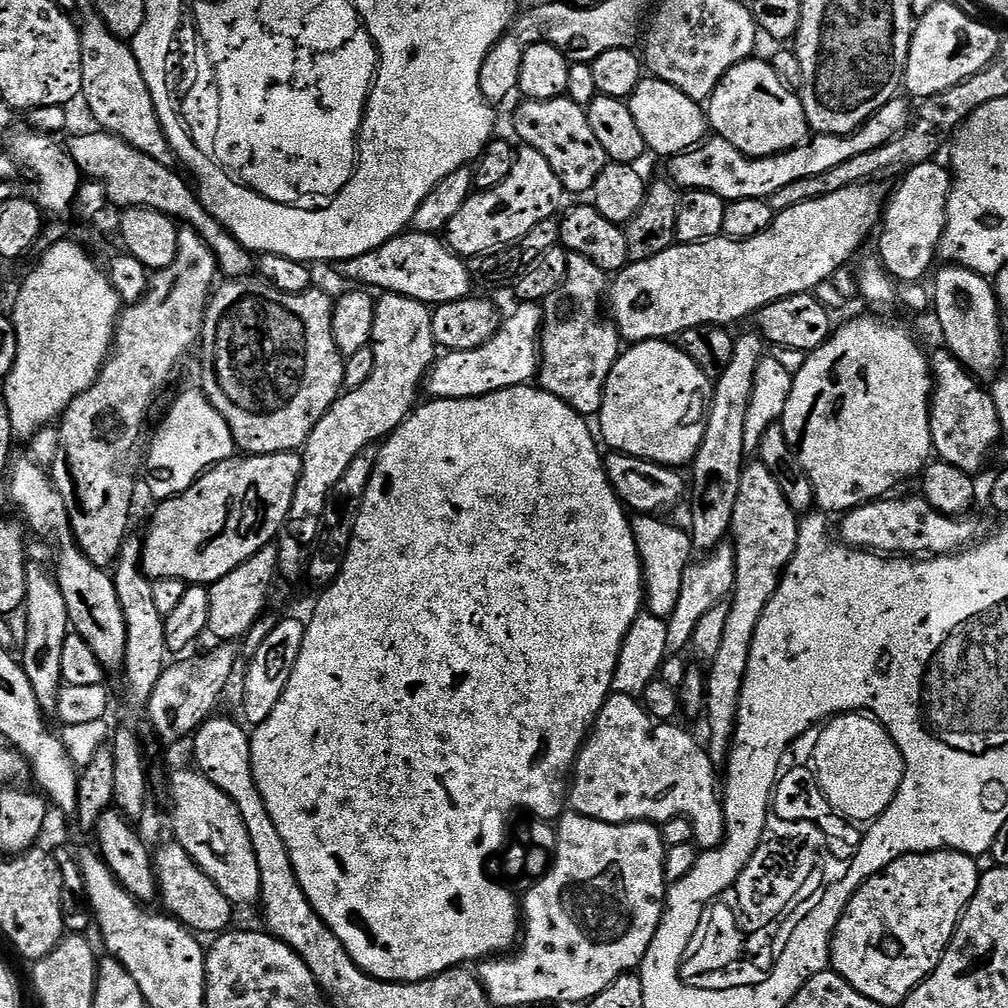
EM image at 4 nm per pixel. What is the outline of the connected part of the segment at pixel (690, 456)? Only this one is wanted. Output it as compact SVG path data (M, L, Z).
M641 340L625 347L610 370L598 413L600 432L609 444L607 447L652 464L691 465L698 454L698 446L702 446L713 387L713 381L707 374L698 370L698 366L694 366L694 362L690 362L688 355L675 343L668 340Z

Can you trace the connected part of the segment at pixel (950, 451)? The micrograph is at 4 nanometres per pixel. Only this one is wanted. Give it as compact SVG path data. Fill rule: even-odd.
M947 350L931 353L932 370L932 446L935 455L958 470L979 474L988 464L996 443L1002 439L998 410L994 410L991 391L980 389L981 381Z

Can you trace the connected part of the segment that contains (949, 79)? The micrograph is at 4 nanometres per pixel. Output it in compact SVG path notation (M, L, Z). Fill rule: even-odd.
M937 2L914 24L908 65L904 71L903 87L906 92L908 88L907 95L927 98L942 90L950 90L950 86L958 86L992 63L1000 49L1001 39L1001 33L998 34L990 25L967 16L958 5Z

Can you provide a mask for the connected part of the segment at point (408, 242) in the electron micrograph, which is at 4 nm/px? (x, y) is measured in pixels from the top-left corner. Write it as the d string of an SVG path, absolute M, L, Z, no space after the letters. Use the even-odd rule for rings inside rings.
M411 230L401 232L400 235L390 238L382 246L378 246L358 258L339 261L338 268L346 279L353 280L356 283L353 285L363 286L368 290L381 288L379 290L381 293L414 298L429 306L445 304L451 300L465 300L467 296L473 295L474 292L474 281L469 265L457 256L439 235L431 236Z

